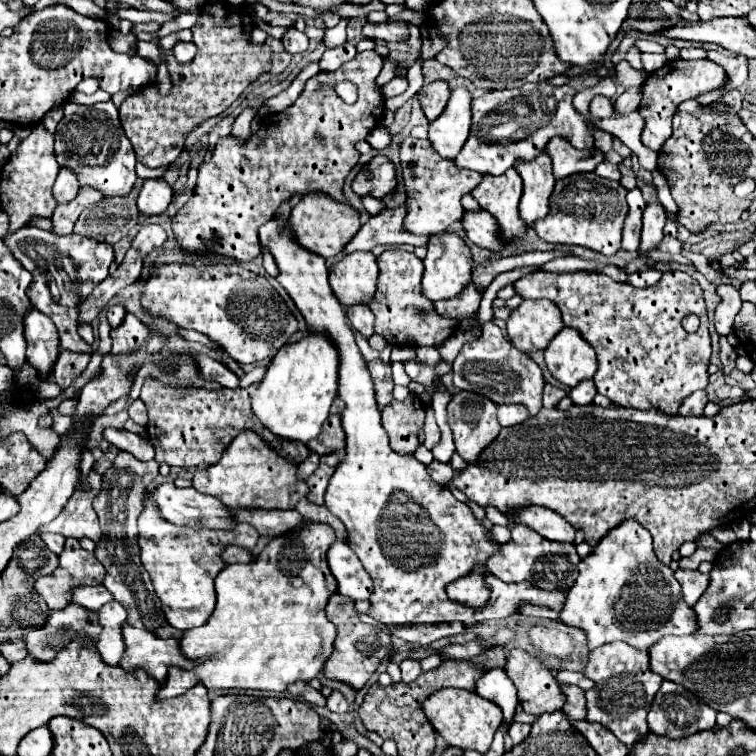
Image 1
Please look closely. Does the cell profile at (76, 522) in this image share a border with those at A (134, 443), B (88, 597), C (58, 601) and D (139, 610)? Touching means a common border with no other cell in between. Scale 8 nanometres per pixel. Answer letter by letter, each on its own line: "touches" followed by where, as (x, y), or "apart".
A: apart
B: apart
C: touches (82, 539)
D: touches (96, 511)

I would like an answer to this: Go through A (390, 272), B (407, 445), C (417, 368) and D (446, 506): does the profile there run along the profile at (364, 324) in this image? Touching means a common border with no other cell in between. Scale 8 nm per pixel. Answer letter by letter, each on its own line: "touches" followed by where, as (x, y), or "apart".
A: touches (374, 317)
B: apart
C: apart
D: touches (345, 315)

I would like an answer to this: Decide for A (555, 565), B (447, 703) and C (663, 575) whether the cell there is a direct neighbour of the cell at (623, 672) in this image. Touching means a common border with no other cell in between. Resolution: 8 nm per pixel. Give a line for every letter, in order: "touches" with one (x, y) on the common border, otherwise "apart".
A: apart
B: apart
C: touches (620, 641)

